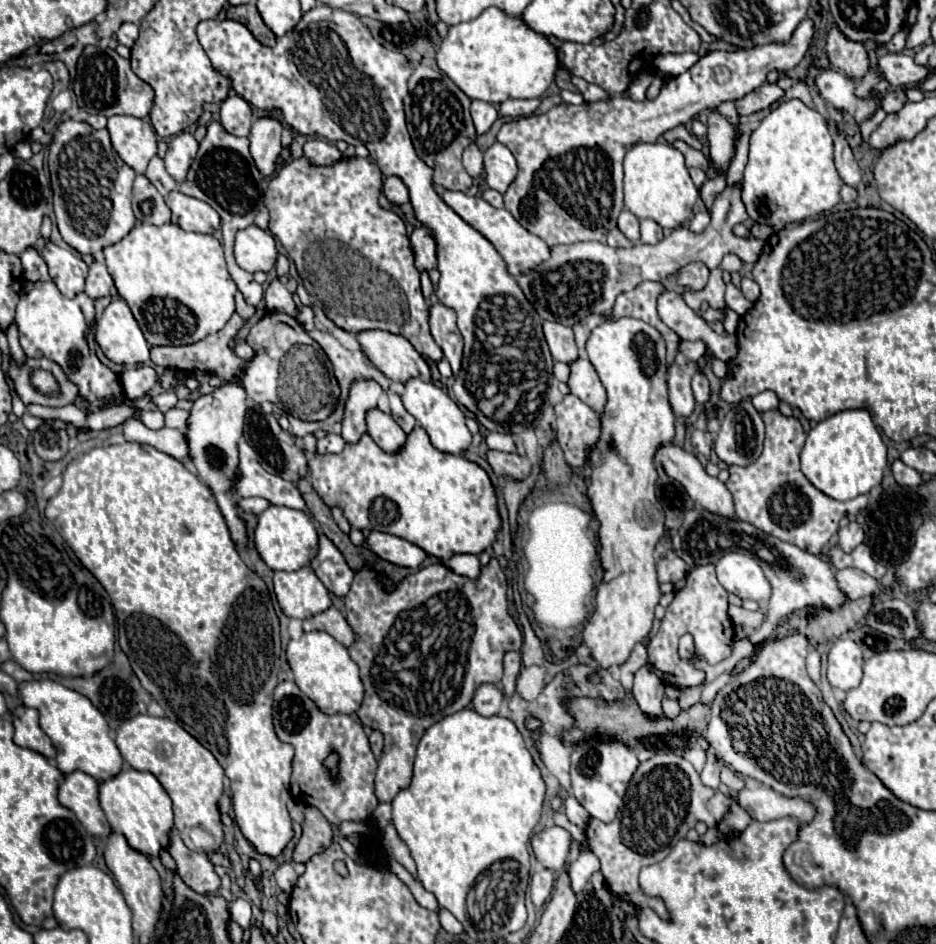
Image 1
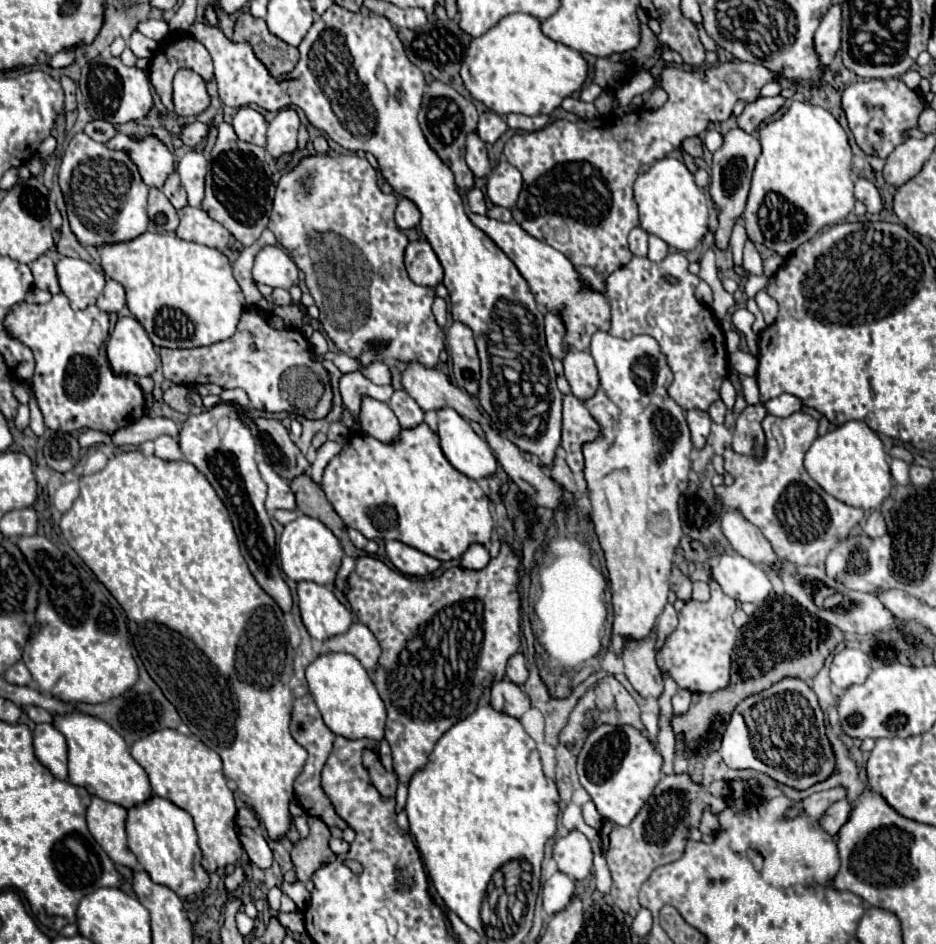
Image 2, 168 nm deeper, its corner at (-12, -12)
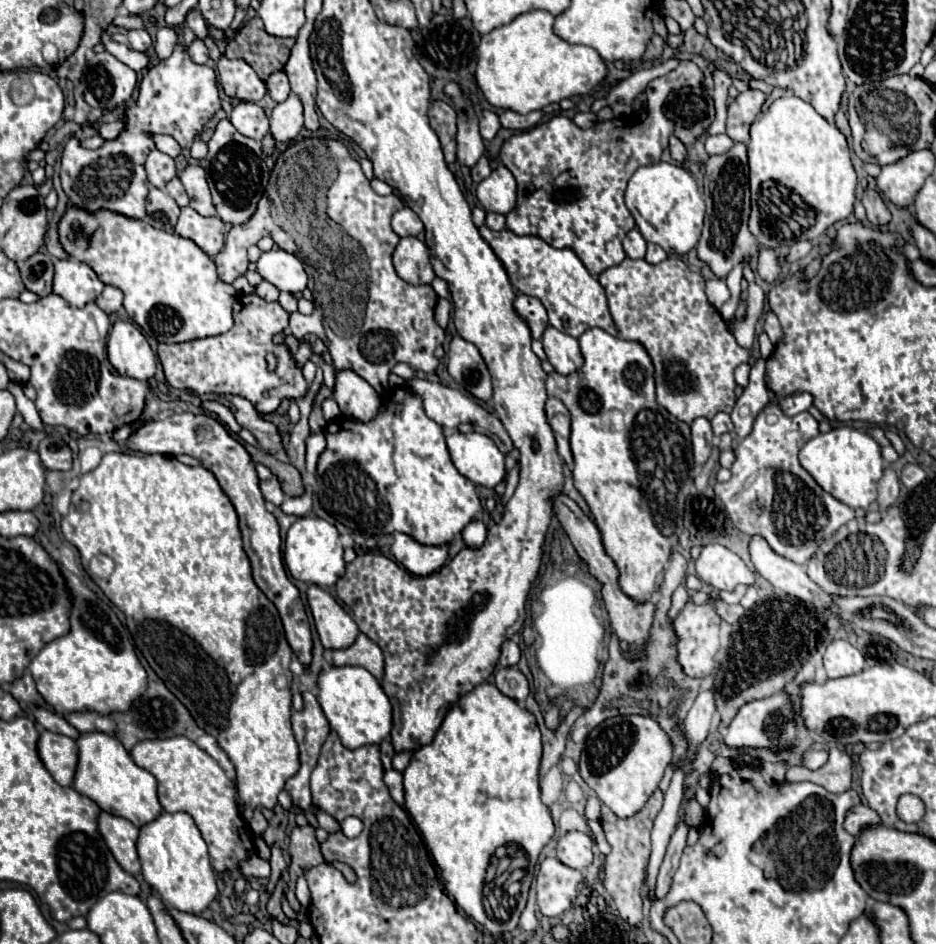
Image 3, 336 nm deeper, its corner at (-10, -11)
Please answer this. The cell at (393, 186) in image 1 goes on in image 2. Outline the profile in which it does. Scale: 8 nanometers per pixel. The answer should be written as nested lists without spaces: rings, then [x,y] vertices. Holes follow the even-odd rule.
[[[402,198],[396,208],[396,224],[400,230],[410,230],[420,224],[420,210],[406,198]]]

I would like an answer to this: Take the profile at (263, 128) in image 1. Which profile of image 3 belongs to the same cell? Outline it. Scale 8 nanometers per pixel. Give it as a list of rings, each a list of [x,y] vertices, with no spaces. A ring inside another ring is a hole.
[[[290,93],[290,97],[278,103],[270,115],[270,133],[278,143],[292,143],[302,129],[302,103]]]

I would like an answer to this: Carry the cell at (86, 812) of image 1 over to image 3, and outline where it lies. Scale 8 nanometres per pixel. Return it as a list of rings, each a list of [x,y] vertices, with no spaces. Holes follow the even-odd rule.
[[[100,811],[98,831],[104,837],[106,845],[110,847],[114,859],[120,863],[120,867],[124,871],[128,871],[130,875],[138,875],[140,873],[140,861],[138,861],[138,855],[136,855],[138,827],[134,827],[124,817]]]

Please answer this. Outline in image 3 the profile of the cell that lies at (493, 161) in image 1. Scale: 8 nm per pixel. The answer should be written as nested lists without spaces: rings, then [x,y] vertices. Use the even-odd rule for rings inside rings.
[[[498,165],[490,173],[490,177],[480,181],[480,185],[476,189],[476,197],[486,211],[506,215],[516,205],[516,179],[514,179],[514,175],[504,165]]]

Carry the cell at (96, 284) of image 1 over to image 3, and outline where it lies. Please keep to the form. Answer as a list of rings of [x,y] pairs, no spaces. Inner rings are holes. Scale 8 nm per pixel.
[[[106,285],[104,291],[100,293],[100,297],[96,299],[96,305],[104,311],[104,313],[116,313],[122,307],[122,291],[118,287]]]

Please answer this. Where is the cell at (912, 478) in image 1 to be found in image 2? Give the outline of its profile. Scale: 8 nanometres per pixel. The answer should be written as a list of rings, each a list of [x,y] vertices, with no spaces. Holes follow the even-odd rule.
[[[898,458],[890,460],[890,474],[892,474],[892,478],[898,484],[910,484],[910,480],[908,480],[908,468],[910,466],[904,460],[898,460]]]

